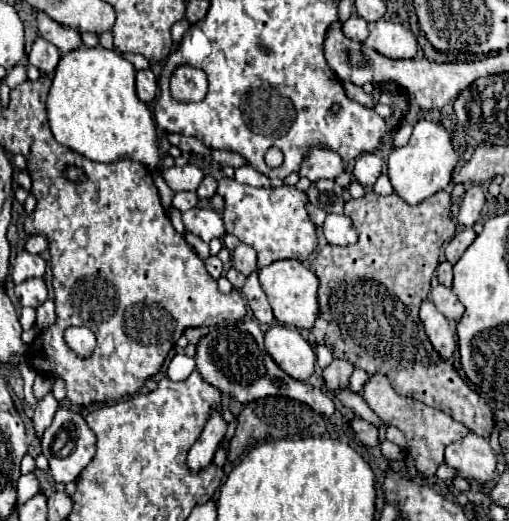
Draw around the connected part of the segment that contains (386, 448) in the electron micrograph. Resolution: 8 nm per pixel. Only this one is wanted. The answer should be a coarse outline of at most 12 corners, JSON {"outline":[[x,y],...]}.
{"outline":[[382,441],[380,449],[386,459],[402,459],[402,449],[392,441]]}

